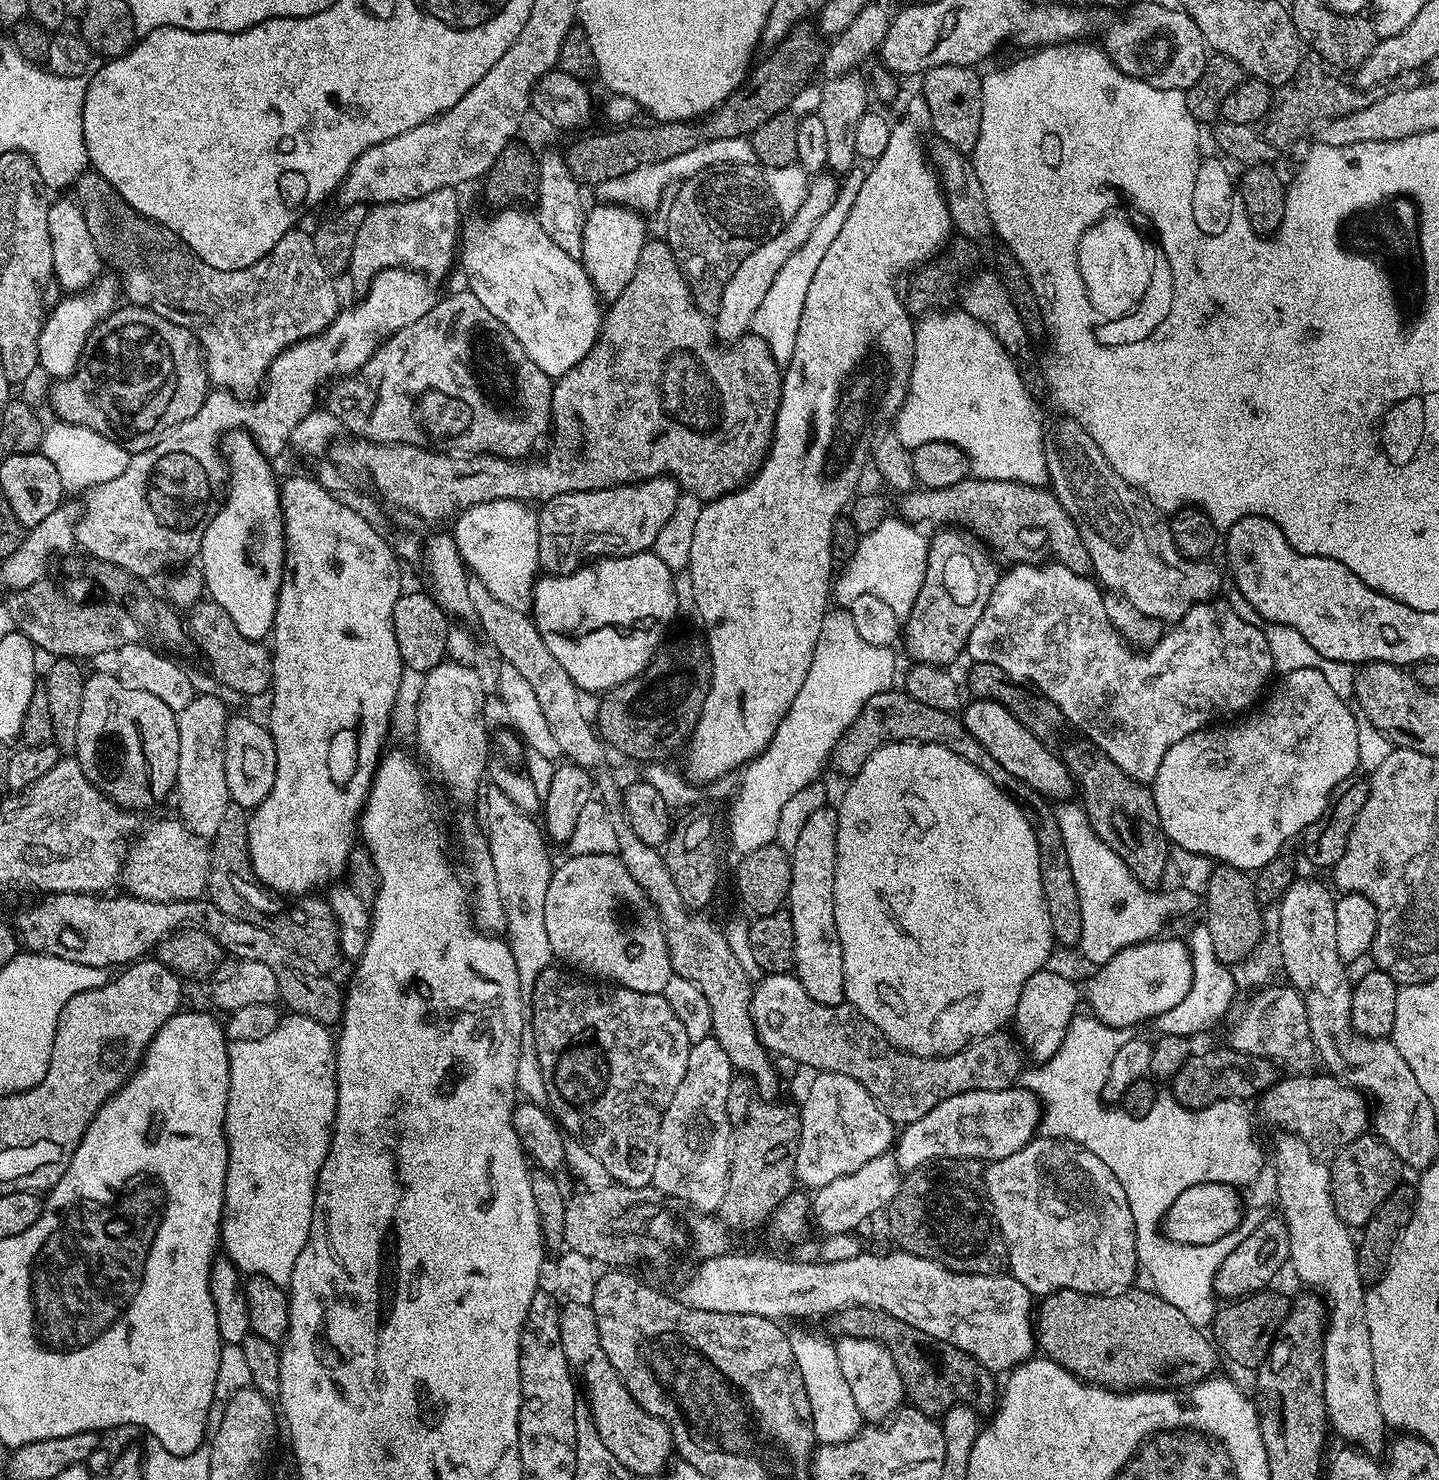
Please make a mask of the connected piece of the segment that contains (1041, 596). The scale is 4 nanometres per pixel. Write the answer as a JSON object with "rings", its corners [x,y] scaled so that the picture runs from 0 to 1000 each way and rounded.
{"rings":[[[715,380],[701,383],[696,389],[691,399],[688,401],[688,407],[685,407],[685,412],[682,412],[682,418],[680,418],[680,423],[677,423],[677,426],[674,426],[671,443],[673,443],[673,447],[680,449],[691,447],[691,450],[696,450],[696,453],[699,453],[699,455],[702,455],[705,459],[714,461],[716,464],[725,468],[735,477],[740,487],[743,490],[745,489],[746,491],[751,492],[757,497],[755,499],[768,511],[772,512],[785,526],[800,528],[803,526],[805,518],[808,518],[808,512],[810,509],[810,507],[813,507],[813,504],[816,504],[816,501],[821,501],[821,499],[842,490],[844,487],[842,486],[844,484],[851,484],[853,481],[862,480],[862,482],[864,482],[865,480],[869,479],[876,472],[877,468],[882,464],[885,457],[878,426],[875,421],[871,420],[868,417],[860,416],[859,411],[853,409],[853,405],[844,404],[826,411],[826,416],[822,418],[821,423],[817,424],[819,425],[818,427],[810,426],[809,429],[800,438],[787,439],[784,433],[779,430],[778,426],[773,422],[771,418],[769,418],[767,404],[762,393],[759,391],[755,392],[756,391],[755,389],[744,385],[740,381],[733,380]]]}

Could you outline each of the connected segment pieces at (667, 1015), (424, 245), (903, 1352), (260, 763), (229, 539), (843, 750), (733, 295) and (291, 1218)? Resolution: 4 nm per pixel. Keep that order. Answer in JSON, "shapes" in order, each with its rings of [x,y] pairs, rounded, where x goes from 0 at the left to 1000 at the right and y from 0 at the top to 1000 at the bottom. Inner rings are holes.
{"shapes":[[[[386,653],[380,654],[368,670],[368,700],[369,702],[370,700],[372,702],[371,707],[381,734],[381,746],[384,752],[392,751],[391,761],[395,765],[397,764],[400,767],[398,768],[402,769],[402,772],[409,776],[410,780],[413,780],[413,782],[418,785],[418,788],[421,788],[421,791],[424,791],[427,799],[434,800],[436,803],[451,802],[454,796],[454,787],[457,786],[457,764],[460,761],[461,751],[466,747],[466,742],[468,742],[468,736],[471,736],[474,728],[477,726],[477,718],[479,718],[481,705],[477,700],[477,693],[471,691],[471,685],[468,685],[468,682],[466,681],[466,677],[463,677],[463,674],[459,671],[446,672],[443,669],[430,666],[418,666],[411,661],[404,661],[395,655],[389,657],[388,654]]],[[[316,126],[308,127],[304,130],[296,131],[293,134],[287,135],[277,135],[270,138],[259,138],[252,144],[252,148],[248,151],[246,156],[246,169],[242,178],[241,186],[249,193],[259,191],[265,182],[269,181],[284,181],[286,184],[293,184],[298,188],[309,186],[311,180],[315,180],[315,172],[318,170],[318,155],[321,151],[320,146],[320,135],[317,133]]],[[[586,884],[584,886],[580,887],[577,890],[577,894],[581,897],[580,902],[596,903],[596,904],[605,904],[609,905],[621,918],[624,923],[624,928],[627,931],[628,943],[630,948],[633,951],[641,953],[641,955],[648,958],[655,957],[656,955],[659,954],[664,949],[671,949],[678,952],[681,955],[689,955],[694,951],[694,932],[685,922],[681,922],[674,915],[666,912],[660,907],[655,907],[641,899],[638,896],[632,896],[632,893],[627,893],[627,891],[621,891],[621,888],[616,888],[609,884]]],[[[171,484],[159,484],[156,492],[156,509],[158,539],[167,546],[174,547],[181,543],[190,533],[192,507],[186,491]]],[[[174,291],[156,292],[154,295],[154,307],[158,315],[158,332],[151,347],[143,355],[138,376],[138,383],[142,387],[144,402],[165,423],[165,428],[174,432],[183,433],[189,426],[192,417],[192,405],[195,401],[195,391],[197,387],[197,348],[195,339],[195,327],[189,320],[190,311],[184,308],[176,297]]],[[[618,466],[607,469],[602,474],[599,482],[590,491],[585,499],[581,502],[578,507],[577,518],[581,518],[587,524],[591,526],[596,523],[598,518],[614,503],[621,501],[636,501],[638,503],[654,503],[657,507],[663,507],[671,515],[678,516],[696,534],[705,541],[706,544],[712,549],[713,555],[716,555],[716,561],[720,562],[720,568],[723,572],[723,590],[724,591],[724,601],[727,607],[727,612],[730,618],[731,634],[735,639],[747,641],[752,634],[752,612],[749,609],[749,599],[746,599],[746,591],[744,591],[744,582],[741,580],[741,572],[738,569],[738,561],[735,559],[732,544],[726,537],[719,535],[713,528],[705,526],[702,520],[694,518],[694,515],[684,505],[671,493],[669,486],[665,482],[652,480],[649,477],[643,477],[632,472],[628,466]]],[[[567,118],[562,122],[564,122],[562,123],[559,130],[558,128],[552,141],[553,144],[548,147],[548,152],[543,157],[537,156],[524,170],[518,172],[513,182],[507,185],[507,191],[505,191],[505,196],[502,196],[502,204],[496,211],[496,224],[498,230],[513,230],[523,221],[525,213],[527,212],[530,201],[537,193],[538,188],[541,187],[541,184],[548,176],[549,173],[563,160],[568,149],[579,139],[584,128],[582,120],[578,118]]],[[[200,685],[195,690],[195,693],[185,701],[179,701],[178,705],[178,719],[172,719],[172,778],[167,778],[167,784],[158,784],[157,788],[157,804],[156,805],[156,820],[153,824],[153,837],[155,845],[170,861],[184,862],[193,870],[199,871],[202,864],[204,861],[204,853],[207,853],[207,847],[210,847],[210,842],[213,842],[215,834],[215,826],[218,820],[218,809],[220,809],[220,797],[222,789],[228,779],[231,771],[231,759],[233,755],[233,704],[229,693],[222,692],[215,686]]]]}

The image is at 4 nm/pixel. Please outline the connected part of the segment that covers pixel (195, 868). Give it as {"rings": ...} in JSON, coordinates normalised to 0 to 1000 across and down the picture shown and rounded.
{"rings":[[[122,553],[111,554],[99,562],[94,566],[95,571],[92,573],[91,571],[86,579],[85,602],[90,605],[95,605],[104,609],[140,607],[145,602],[145,571]]]}

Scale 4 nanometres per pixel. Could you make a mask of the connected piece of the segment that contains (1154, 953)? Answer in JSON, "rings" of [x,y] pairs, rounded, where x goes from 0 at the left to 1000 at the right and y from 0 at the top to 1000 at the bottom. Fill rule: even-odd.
{"rings":[[[801,634],[794,635],[793,638],[782,639],[774,645],[768,651],[764,652],[762,657],[756,662],[756,666],[753,668],[753,673],[756,675],[758,686],[771,694],[781,695],[789,695],[789,692],[792,692],[794,689],[801,691],[803,686],[816,682],[821,674],[827,670],[828,659],[828,647],[826,643],[826,639],[821,634],[809,635],[810,634]]]}

